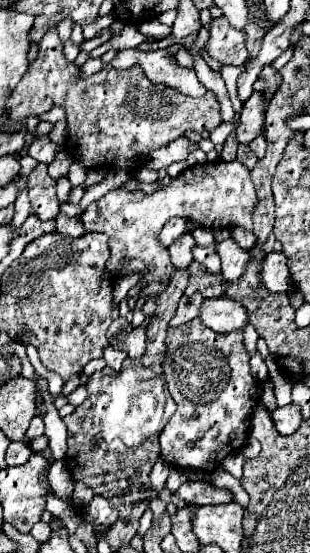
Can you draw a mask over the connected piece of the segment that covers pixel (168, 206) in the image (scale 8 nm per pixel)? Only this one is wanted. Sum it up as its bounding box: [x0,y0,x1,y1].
[81,160,255,286]

